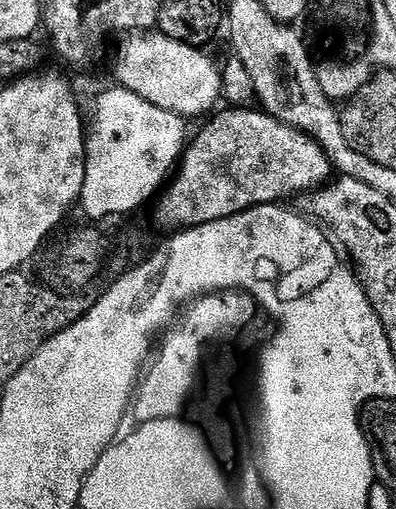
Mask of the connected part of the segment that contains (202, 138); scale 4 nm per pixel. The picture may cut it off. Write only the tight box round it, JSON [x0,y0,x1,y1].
[156,108,334,230]

